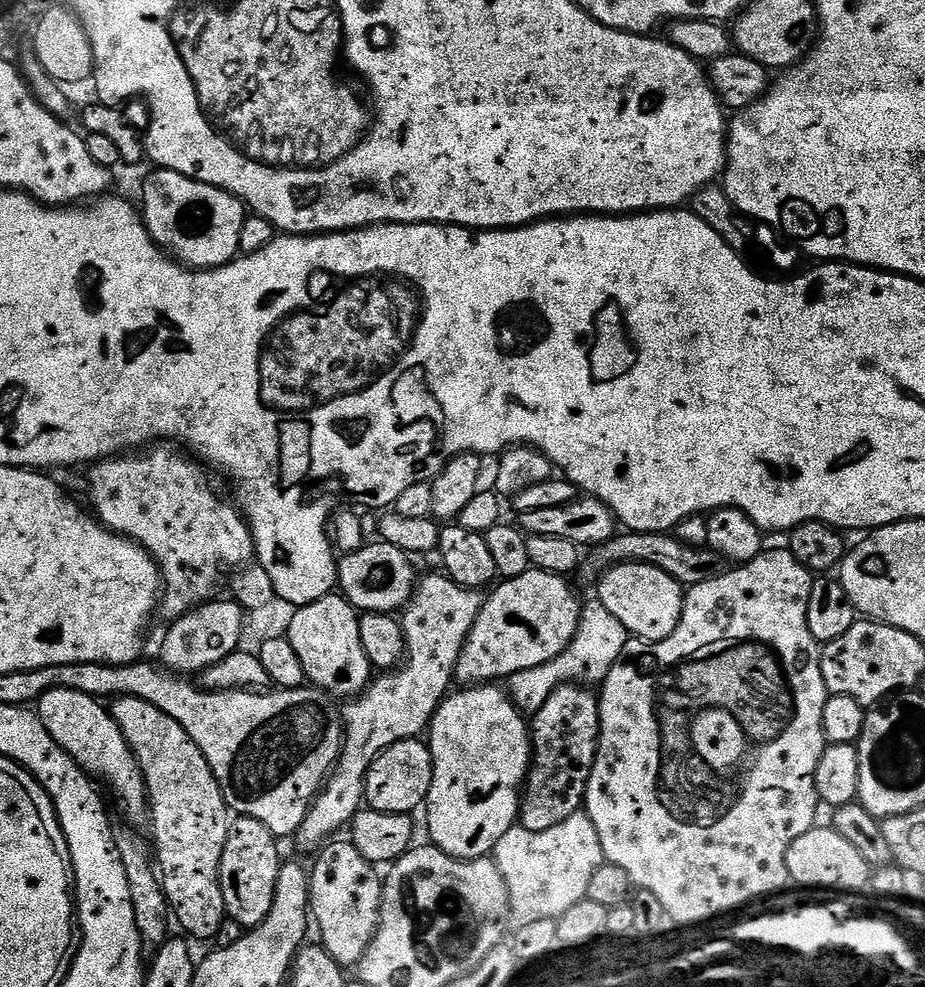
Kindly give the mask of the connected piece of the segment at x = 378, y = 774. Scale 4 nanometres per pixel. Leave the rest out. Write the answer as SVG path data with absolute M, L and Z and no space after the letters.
M423 739L394 742L394 746L390 746L382 754L378 754L378 758L374 758L366 774L364 799L367 807L373 812L386 814L407 816L415 813L415 808L425 807L433 774L432 752Z

